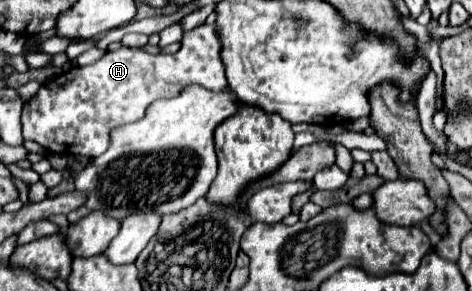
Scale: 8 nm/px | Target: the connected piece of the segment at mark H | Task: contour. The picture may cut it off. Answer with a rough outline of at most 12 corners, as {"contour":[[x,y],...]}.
{"contour":[[215,23],[173,55],[107,51],[57,75],[23,139],[93,159],[191,83],[227,87]]}

